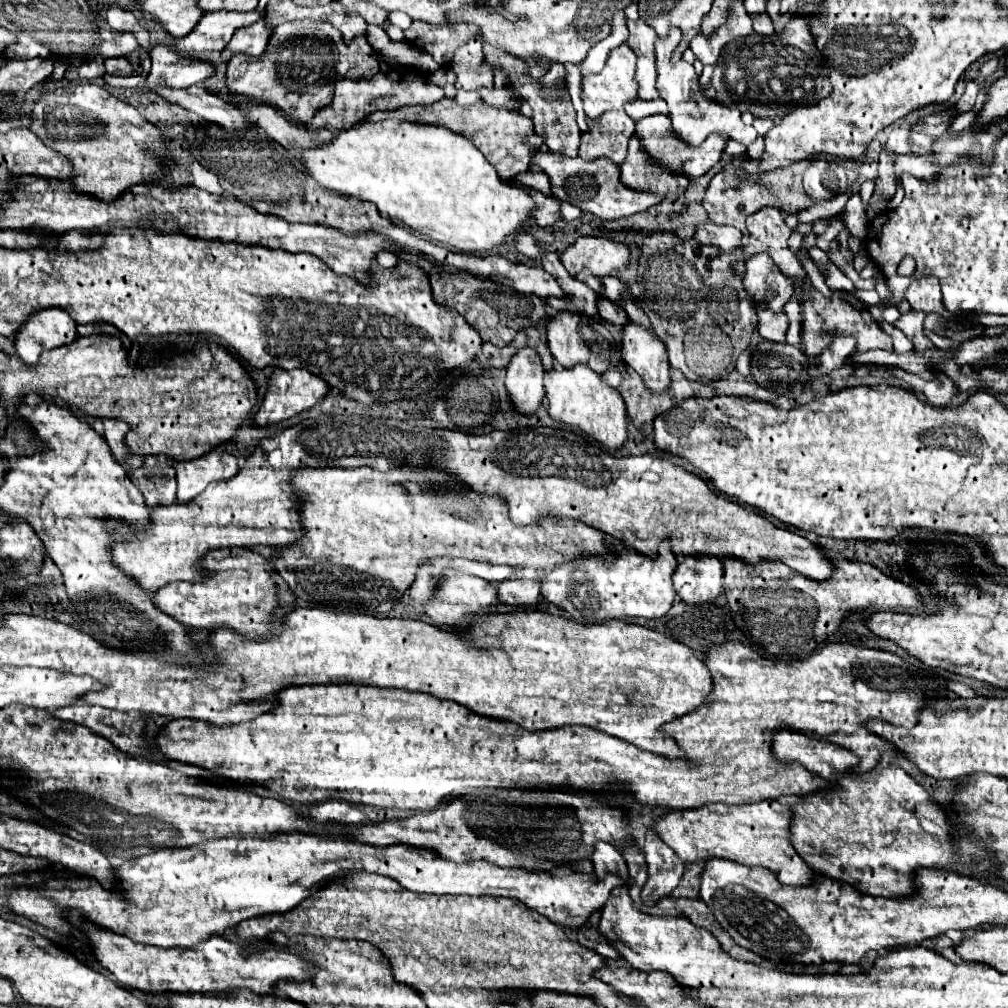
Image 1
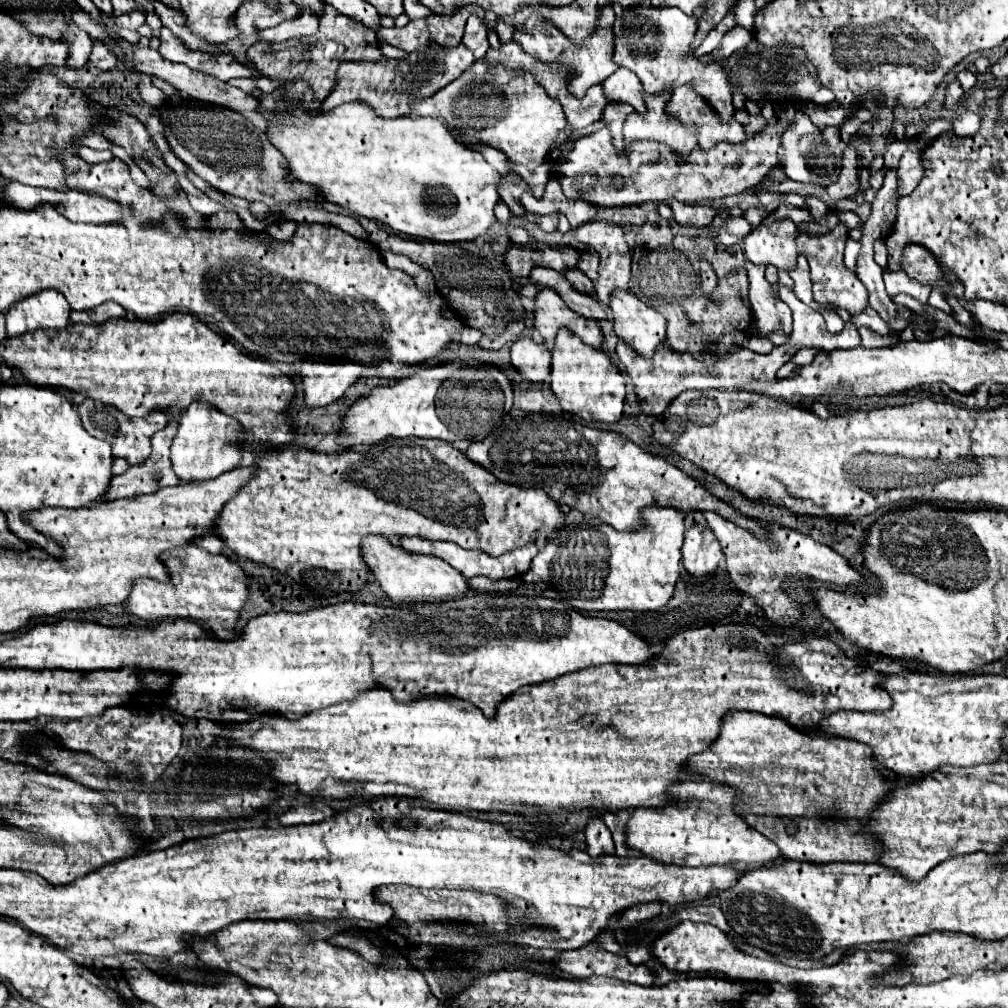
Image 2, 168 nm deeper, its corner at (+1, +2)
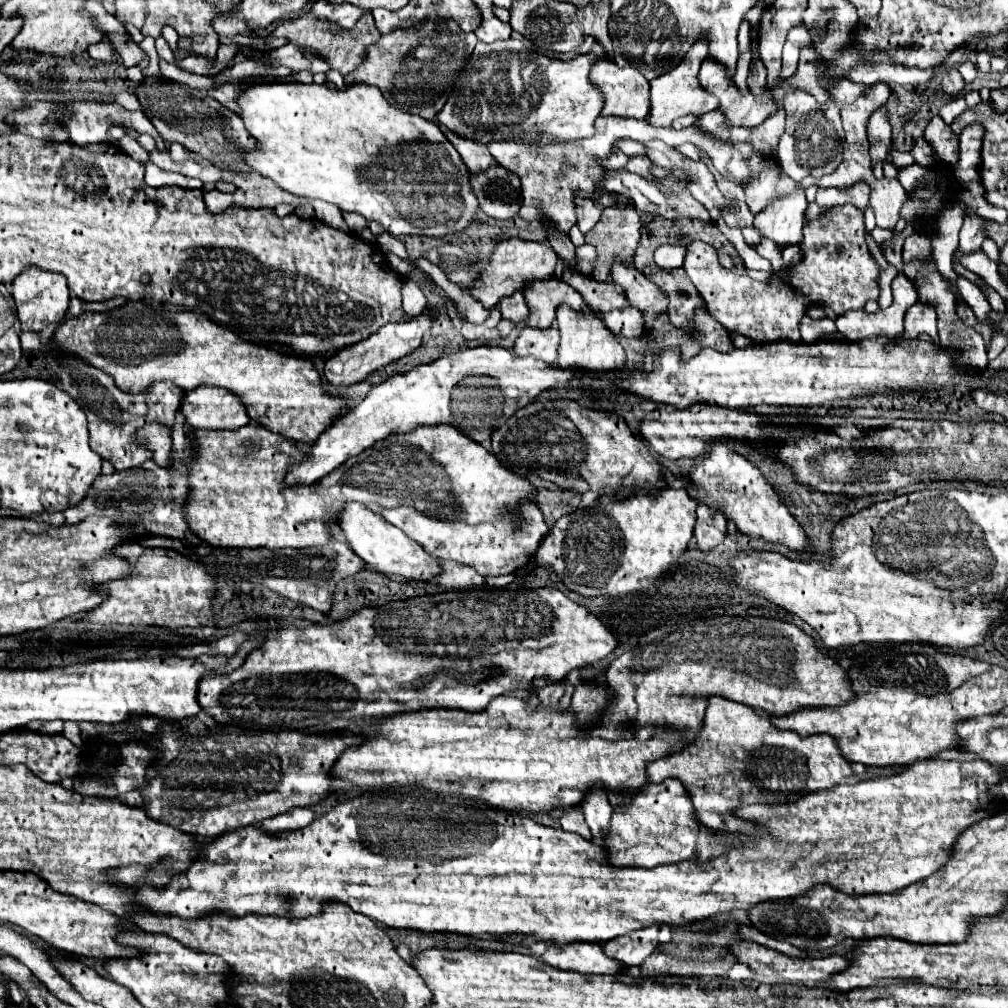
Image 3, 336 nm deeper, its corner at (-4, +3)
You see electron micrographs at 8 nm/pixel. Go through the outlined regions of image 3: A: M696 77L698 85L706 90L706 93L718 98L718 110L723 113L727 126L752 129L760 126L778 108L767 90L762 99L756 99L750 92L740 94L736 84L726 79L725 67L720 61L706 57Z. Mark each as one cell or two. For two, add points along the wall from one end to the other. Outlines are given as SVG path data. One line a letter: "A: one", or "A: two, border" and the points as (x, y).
A: one

